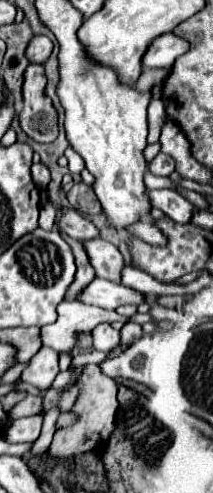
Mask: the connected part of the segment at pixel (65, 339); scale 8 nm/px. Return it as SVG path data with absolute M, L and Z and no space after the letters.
M64 300L58 306L58 320L50 326L42 326L42 344L56 352L66 352L74 346L74 332L94 330L100 322L110 322L116 312L106 312L96 306L86 306L78 300Z

